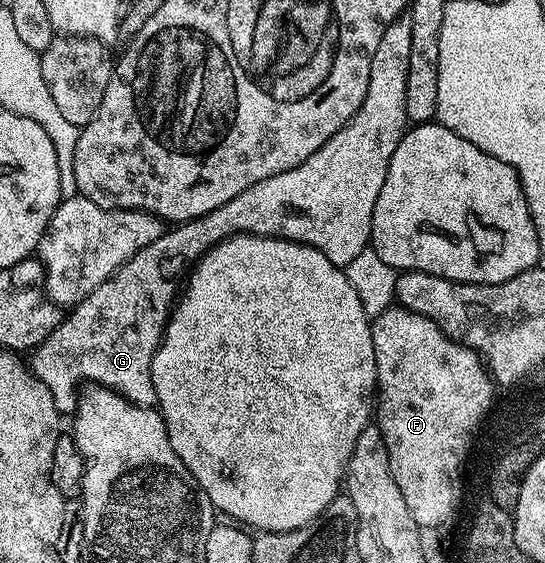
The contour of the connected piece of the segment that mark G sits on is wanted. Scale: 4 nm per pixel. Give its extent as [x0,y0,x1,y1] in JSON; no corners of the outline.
[29,17,413,412]

